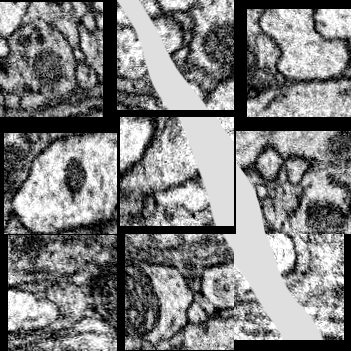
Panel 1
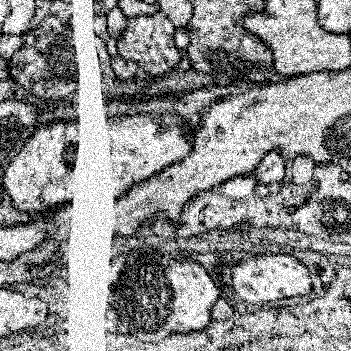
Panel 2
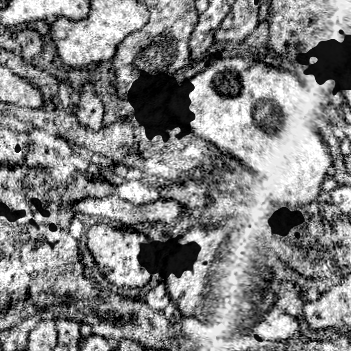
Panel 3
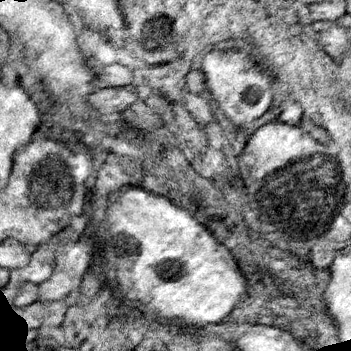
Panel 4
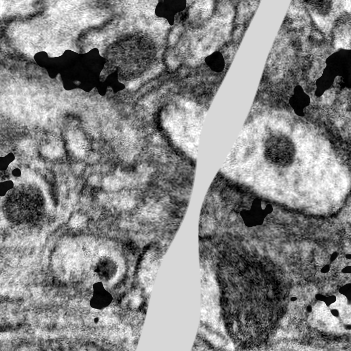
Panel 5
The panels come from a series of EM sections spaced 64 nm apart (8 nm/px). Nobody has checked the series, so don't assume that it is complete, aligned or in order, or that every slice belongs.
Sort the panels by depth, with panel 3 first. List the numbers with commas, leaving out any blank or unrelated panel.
3, 4, 5, 1, 2

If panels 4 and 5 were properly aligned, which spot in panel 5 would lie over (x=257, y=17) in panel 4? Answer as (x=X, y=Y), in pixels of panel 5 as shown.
(x=37, y=296)

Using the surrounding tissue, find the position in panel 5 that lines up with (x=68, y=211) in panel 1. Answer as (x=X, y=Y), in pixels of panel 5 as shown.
(x=287, y=189)

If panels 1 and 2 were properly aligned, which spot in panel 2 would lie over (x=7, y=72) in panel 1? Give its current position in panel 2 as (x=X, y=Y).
(x=19, y=66)

